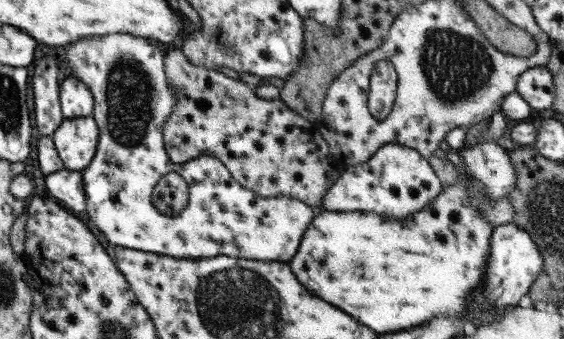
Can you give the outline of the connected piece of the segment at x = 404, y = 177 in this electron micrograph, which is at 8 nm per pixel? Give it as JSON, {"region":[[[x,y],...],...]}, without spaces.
{"region":[[[390,143],[380,147],[366,161],[347,165],[322,196],[317,213],[371,212],[392,220],[404,220],[428,208],[440,191],[440,181],[427,159],[416,150]]]}

